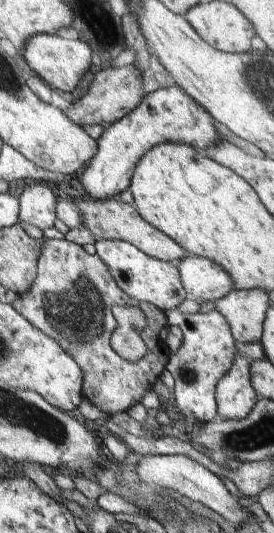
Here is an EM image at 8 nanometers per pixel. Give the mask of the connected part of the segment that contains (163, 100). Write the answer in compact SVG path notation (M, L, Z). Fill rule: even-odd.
M177 85L145 94L141 103L125 117L107 125L98 139L97 153L90 159L81 183L86 195L96 200L121 196L131 183L138 161L152 147L166 143L183 143L195 149L208 149L220 139L210 113Z

